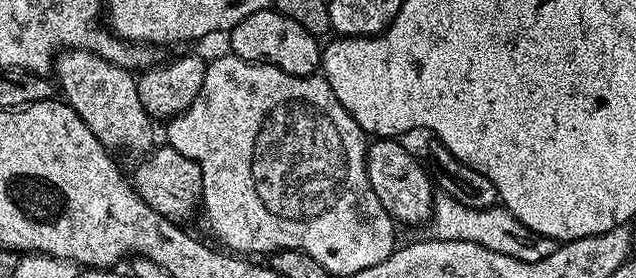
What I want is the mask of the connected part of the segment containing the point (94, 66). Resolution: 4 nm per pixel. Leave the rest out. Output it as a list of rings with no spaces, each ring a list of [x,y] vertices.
[[[65,50],[56,57],[56,76],[65,103],[70,104],[75,114],[83,118],[83,122],[87,122],[87,130],[91,130],[91,134],[99,138],[104,148],[122,148],[125,152],[145,154],[154,147],[155,121],[147,114],[147,110],[143,110],[143,102],[139,102],[137,82],[130,69],[115,66],[93,52]]]

